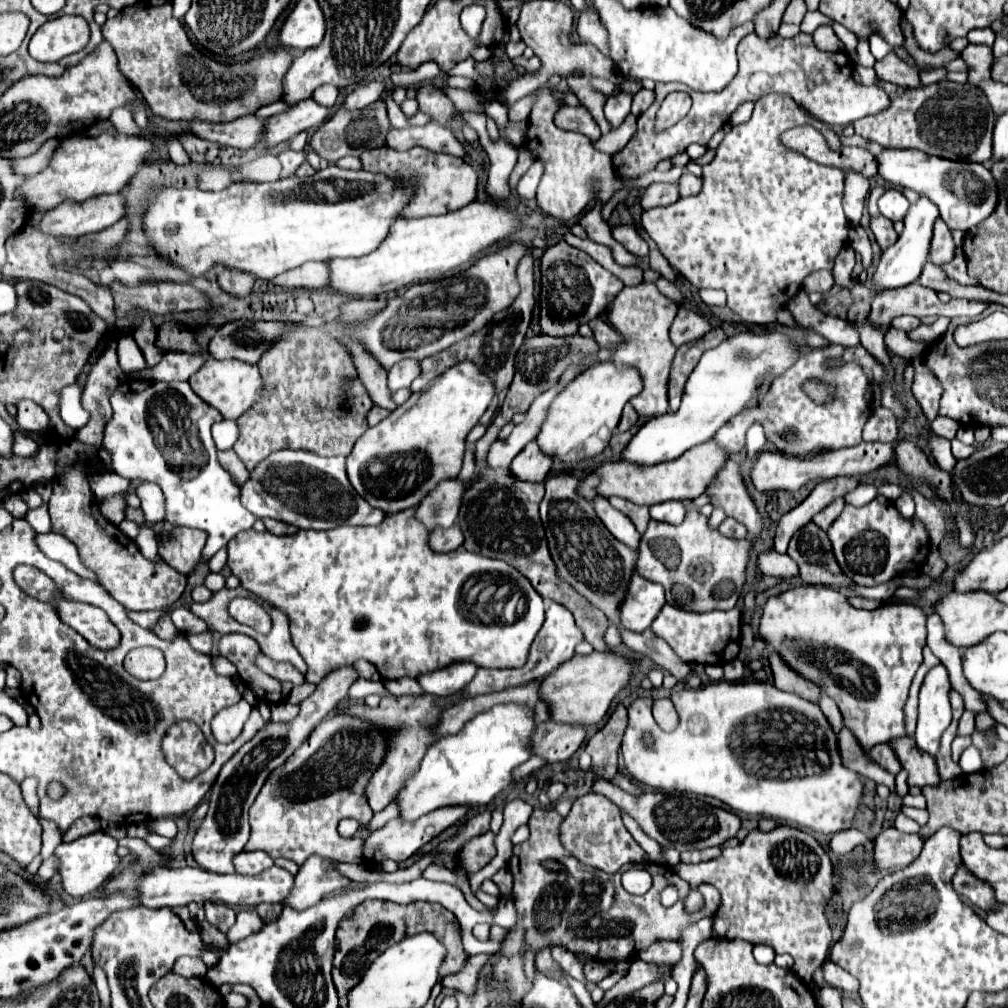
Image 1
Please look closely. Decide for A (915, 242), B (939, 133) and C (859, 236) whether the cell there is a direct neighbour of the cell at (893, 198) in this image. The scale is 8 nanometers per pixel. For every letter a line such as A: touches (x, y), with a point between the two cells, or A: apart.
A: touches (906, 211)
B: apart
C: apart

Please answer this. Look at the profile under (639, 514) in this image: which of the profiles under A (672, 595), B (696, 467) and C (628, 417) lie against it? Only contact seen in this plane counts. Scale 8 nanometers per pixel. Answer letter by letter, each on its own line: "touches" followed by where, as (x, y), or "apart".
A: touches (646, 527)
B: touches (631, 501)
C: apart

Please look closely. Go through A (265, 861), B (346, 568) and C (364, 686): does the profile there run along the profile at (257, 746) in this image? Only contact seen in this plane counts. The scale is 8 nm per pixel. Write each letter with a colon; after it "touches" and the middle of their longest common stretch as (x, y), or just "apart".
A: touches (233, 860)
B: touches (333, 669)
C: touches (351, 686)

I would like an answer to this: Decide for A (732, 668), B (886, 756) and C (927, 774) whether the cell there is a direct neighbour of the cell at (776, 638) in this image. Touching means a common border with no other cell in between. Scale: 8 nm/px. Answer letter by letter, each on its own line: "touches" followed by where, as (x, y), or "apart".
A: apart
B: touches (876, 745)
C: touches (897, 738)

